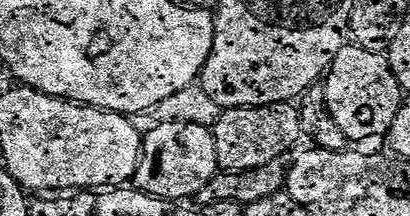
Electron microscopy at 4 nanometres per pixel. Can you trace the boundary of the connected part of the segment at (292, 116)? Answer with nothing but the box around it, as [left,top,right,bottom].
[213,103,302,172]

